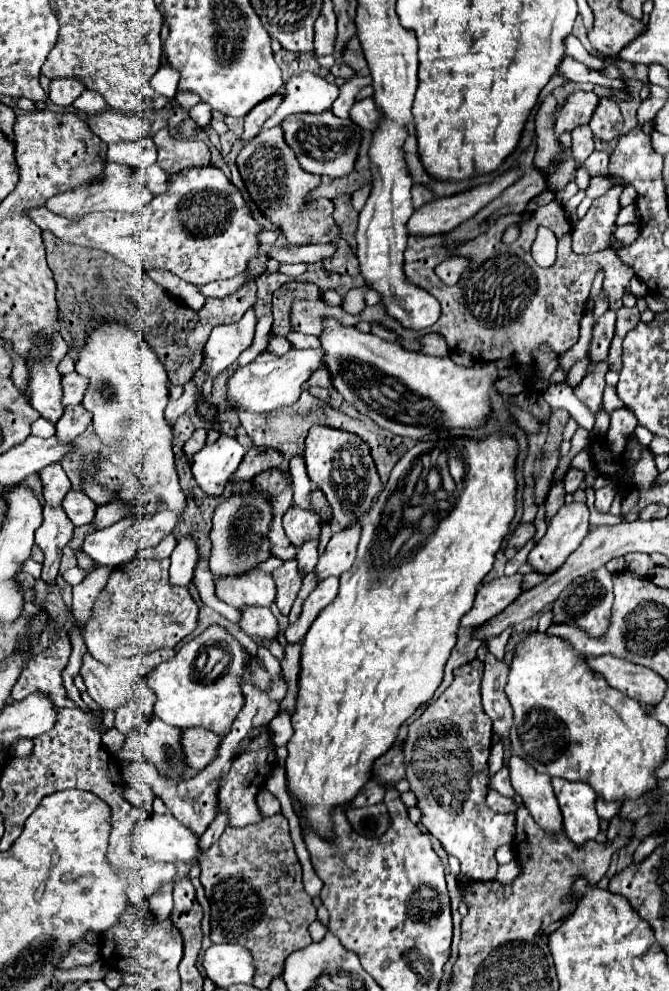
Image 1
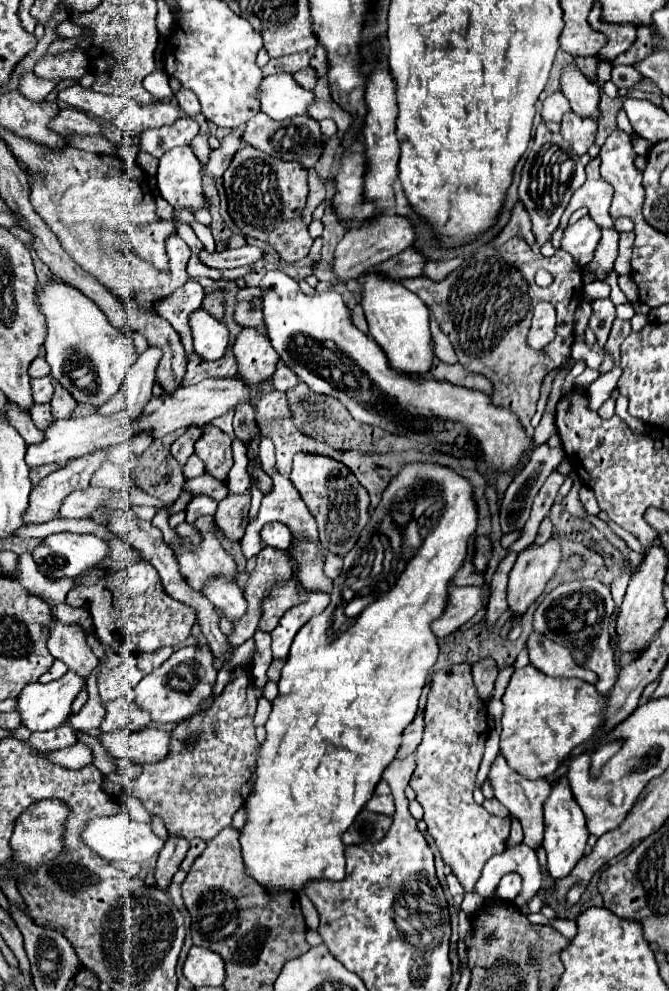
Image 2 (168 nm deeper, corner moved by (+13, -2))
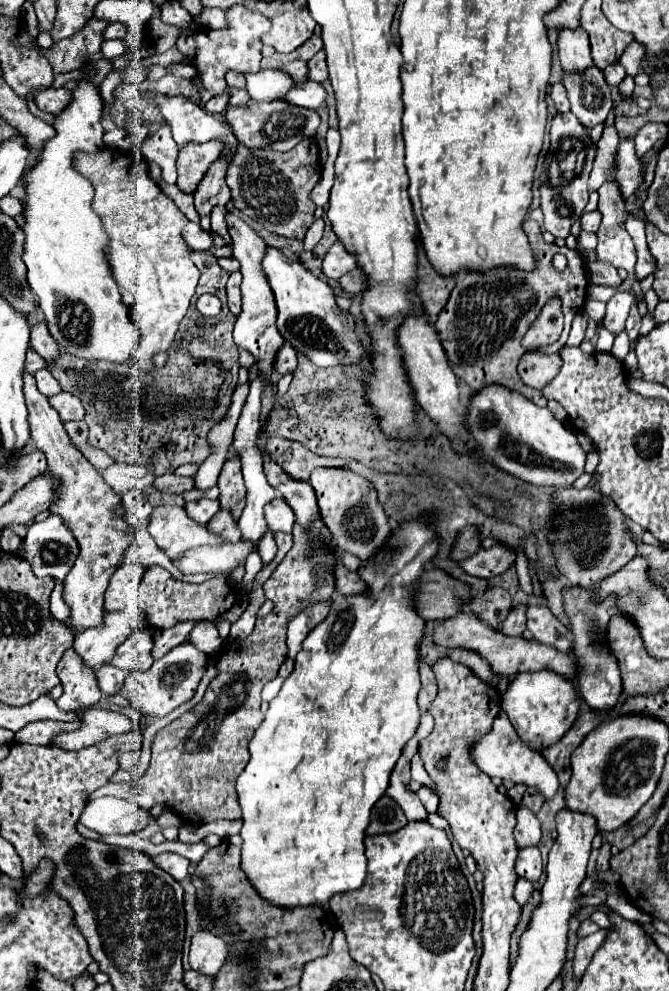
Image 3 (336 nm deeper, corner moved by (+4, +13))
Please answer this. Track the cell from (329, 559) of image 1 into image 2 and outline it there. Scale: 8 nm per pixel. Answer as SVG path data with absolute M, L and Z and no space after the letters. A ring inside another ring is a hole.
M327 554L327 556L325 556L325 574L327 574L331 580L335 580L335 578L341 574L341 570L343 570L343 558Z

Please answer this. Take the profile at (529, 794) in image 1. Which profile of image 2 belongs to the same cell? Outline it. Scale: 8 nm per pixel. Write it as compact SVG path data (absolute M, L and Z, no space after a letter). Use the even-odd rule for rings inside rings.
M499 752L491 764L491 770L487 774L487 780L495 792L495 798L513 814L519 818L523 832L525 832L525 844L531 846L533 850L537 850L543 842L543 804L551 794L551 784L545 778L537 778L537 780L527 780L523 776L519 776L505 760L505 756Z

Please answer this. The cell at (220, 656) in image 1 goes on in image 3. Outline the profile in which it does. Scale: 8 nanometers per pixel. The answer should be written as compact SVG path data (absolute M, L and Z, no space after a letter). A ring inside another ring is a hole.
M190 641L176 645L172 651L168 651L162 659L154 661L154 665L148 671L132 671L126 677L124 683L124 695L130 699L130 703L142 711L142 713L152 713L156 717L168 715L174 711L178 705L190 701L196 693L196 687L206 673L206 663L208 655L198 651Z

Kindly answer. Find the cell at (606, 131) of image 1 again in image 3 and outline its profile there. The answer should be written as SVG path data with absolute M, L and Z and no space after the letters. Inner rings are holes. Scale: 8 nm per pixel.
M562 29L558 35L558 51L562 69L568 73L582 73L592 67L588 33L584 33L584 29Z

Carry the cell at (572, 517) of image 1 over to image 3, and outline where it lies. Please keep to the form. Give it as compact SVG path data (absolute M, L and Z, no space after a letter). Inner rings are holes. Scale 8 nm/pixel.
M516 605L510 611L510 615L506 617L506 621L502 623L500 631L506 635L512 635L512 637L522 635L526 629L526 611L528 611L528 605Z

